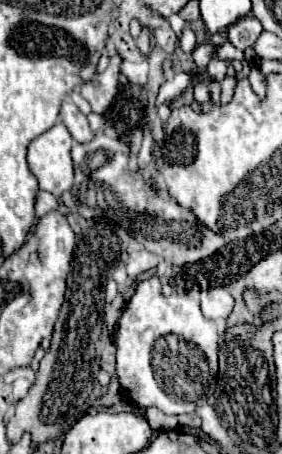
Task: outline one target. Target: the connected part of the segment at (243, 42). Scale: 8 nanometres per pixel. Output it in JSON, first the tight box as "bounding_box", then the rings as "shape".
{"bounding_box":[227,16,263,48],"shape":[[[245,16],[239,22],[235,22],[233,26],[227,28],[227,40],[235,46],[235,48],[251,48],[255,44],[255,38],[259,38],[259,34],[263,32],[261,22],[253,16]]]}

